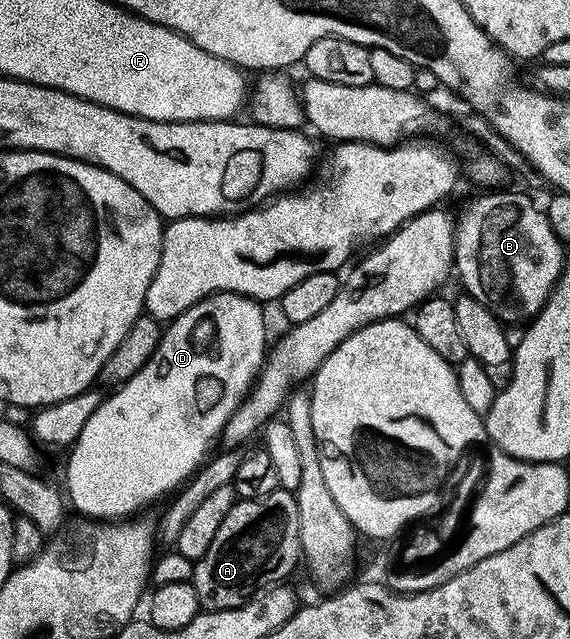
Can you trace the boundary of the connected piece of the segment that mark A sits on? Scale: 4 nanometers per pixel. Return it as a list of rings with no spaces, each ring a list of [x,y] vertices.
[[[278,487],[257,500],[235,499],[232,510],[228,510],[228,514],[224,514],[224,522],[220,522],[220,530],[216,530],[216,538],[212,538],[212,546],[208,546],[208,554],[194,561],[192,583],[199,609],[203,612],[215,612],[244,606],[253,596],[263,591],[268,582],[274,586],[281,585],[285,581],[282,579],[300,564],[301,556],[300,515],[295,493],[285,492]]]

